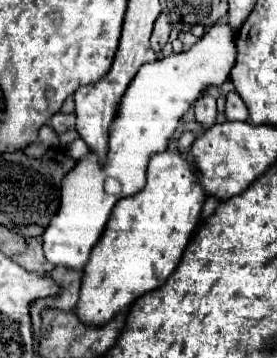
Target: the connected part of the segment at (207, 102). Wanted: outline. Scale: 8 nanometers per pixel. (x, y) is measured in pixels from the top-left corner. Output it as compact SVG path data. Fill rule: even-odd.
M204 95L194 103L194 111L196 111L196 121L202 123L204 129L212 127L216 121L216 99L212 95Z

